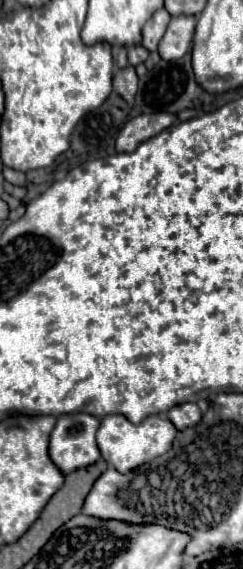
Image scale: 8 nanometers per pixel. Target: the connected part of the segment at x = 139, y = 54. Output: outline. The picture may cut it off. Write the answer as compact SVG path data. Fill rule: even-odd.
M129 45L127 53L129 53L129 65L133 65L133 67L143 63L147 59L147 55L149 55L149 51L143 49L141 45Z

